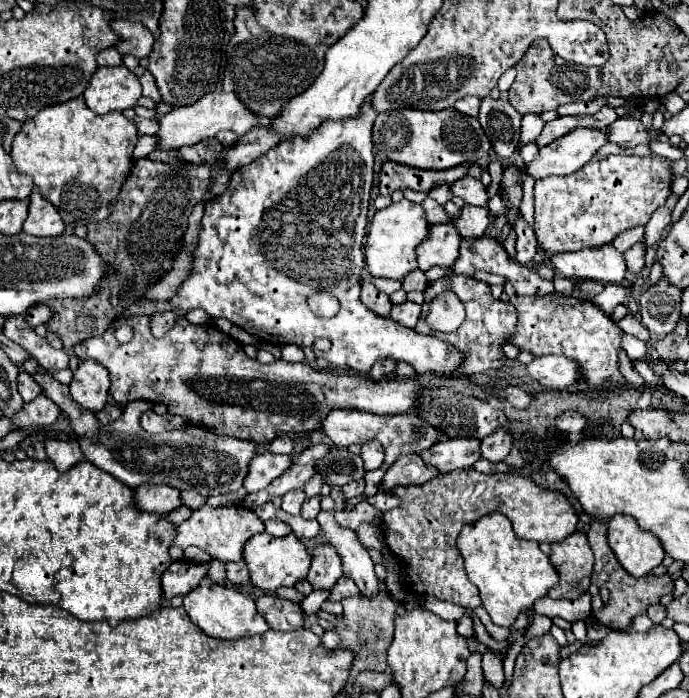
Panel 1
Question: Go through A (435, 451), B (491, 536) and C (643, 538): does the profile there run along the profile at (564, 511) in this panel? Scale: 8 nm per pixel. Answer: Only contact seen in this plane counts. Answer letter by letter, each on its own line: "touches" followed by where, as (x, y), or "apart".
A: touches (455, 469)
B: touches (475, 523)
C: apart

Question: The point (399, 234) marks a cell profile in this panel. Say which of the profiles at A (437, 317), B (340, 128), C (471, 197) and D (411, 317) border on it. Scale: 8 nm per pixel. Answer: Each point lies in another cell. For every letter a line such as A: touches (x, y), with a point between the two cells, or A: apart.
A: apart
B: touches (363, 249)
C: apart
D: apart

